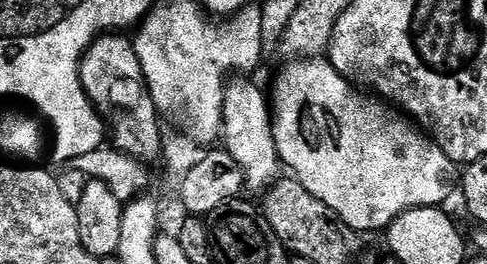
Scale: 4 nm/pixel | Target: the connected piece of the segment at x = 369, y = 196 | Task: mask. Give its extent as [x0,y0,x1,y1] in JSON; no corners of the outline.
[273,57,452,233]

